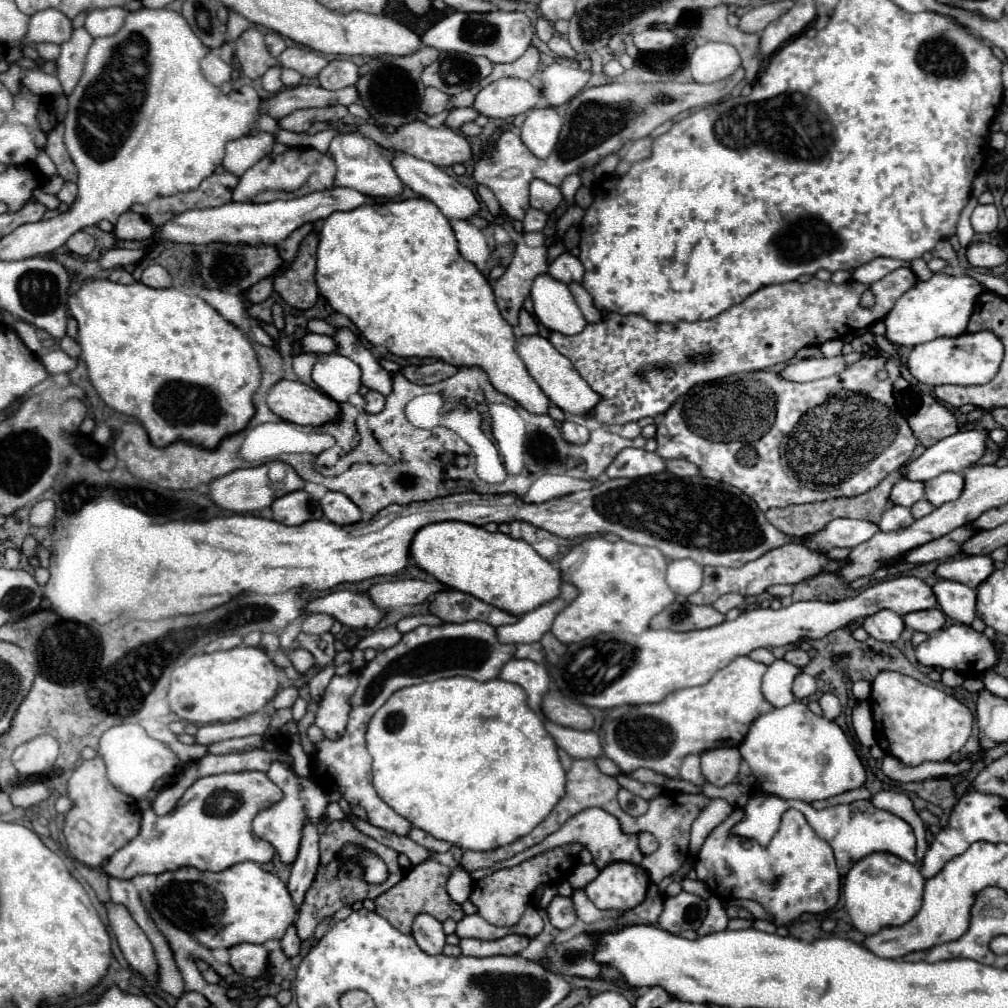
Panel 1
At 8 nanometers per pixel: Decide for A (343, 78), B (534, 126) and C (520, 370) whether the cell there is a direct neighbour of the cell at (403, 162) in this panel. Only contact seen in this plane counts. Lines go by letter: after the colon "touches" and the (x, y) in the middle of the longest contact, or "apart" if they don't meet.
A: apart
B: apart
C: touches (435, 205)

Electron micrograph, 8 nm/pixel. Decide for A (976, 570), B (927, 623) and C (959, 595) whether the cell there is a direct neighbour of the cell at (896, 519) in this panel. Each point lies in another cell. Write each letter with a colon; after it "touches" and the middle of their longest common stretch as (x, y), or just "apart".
A: apart
B: apart
C: apart

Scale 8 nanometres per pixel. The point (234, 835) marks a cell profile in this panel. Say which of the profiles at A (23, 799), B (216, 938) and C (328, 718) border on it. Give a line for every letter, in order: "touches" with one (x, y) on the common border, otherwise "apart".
A: apart
B: touches (209, 870)
C: apart

